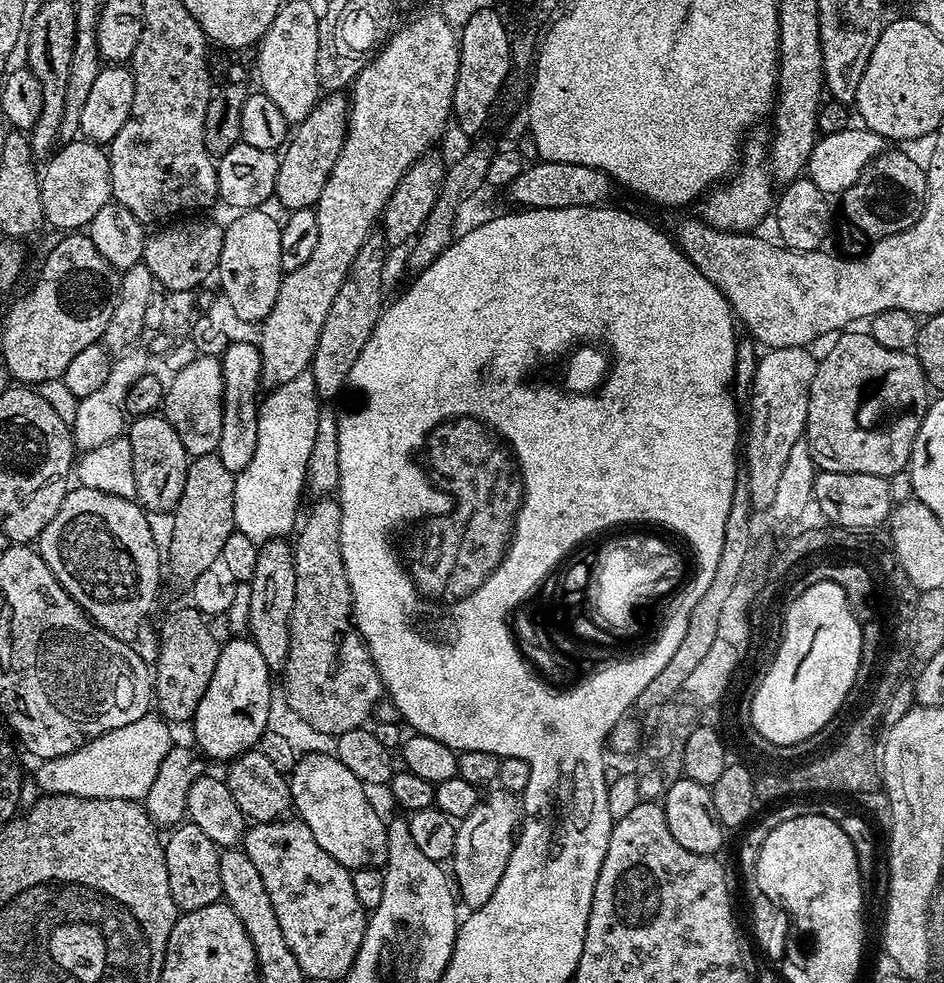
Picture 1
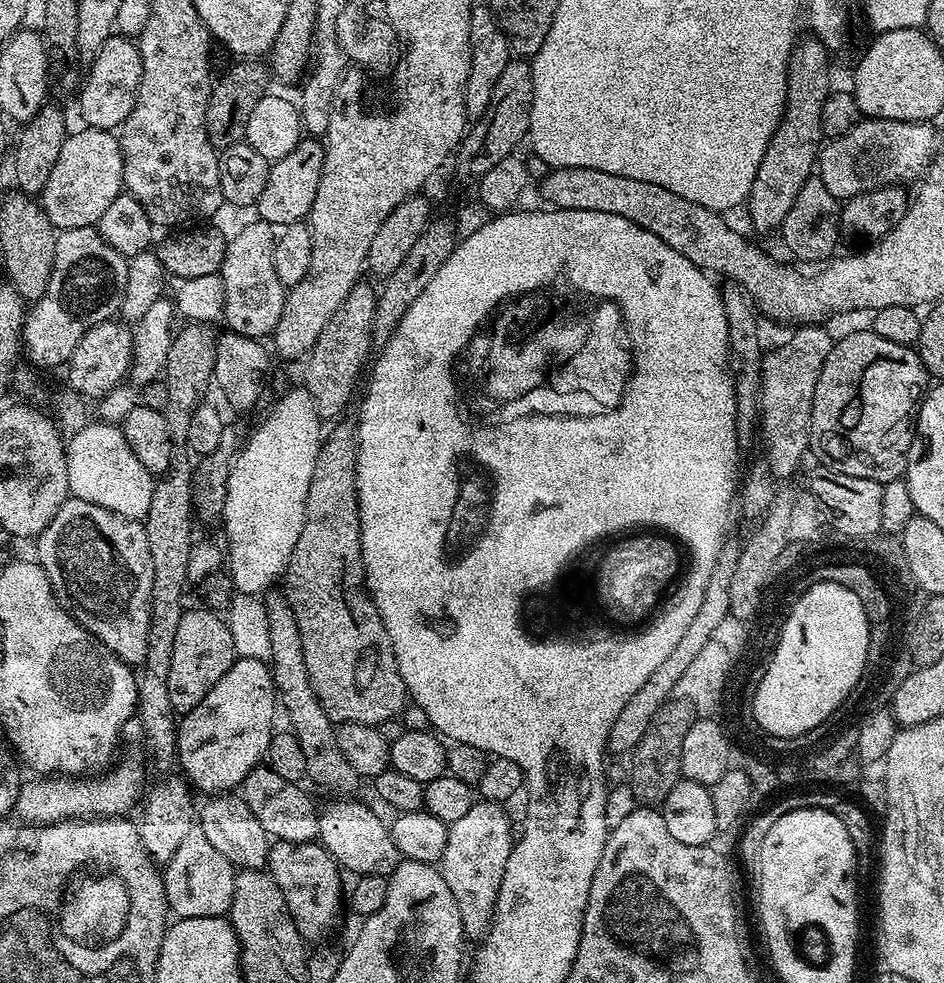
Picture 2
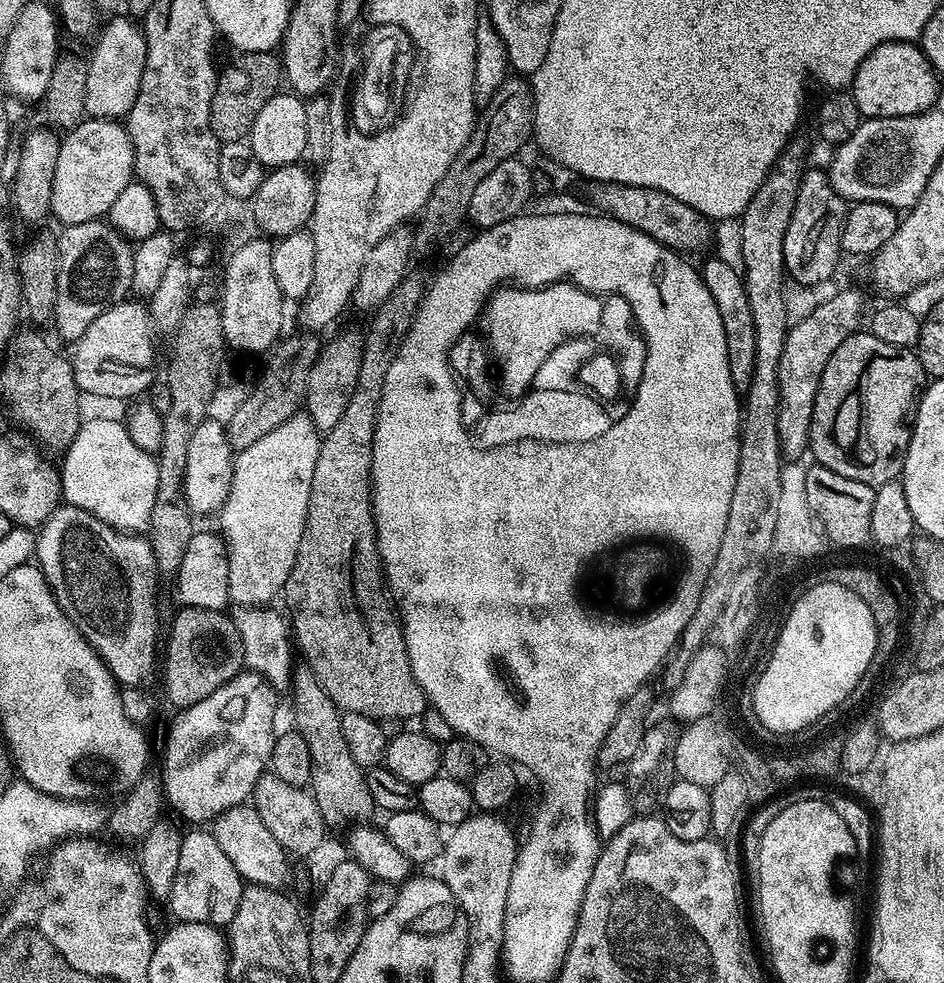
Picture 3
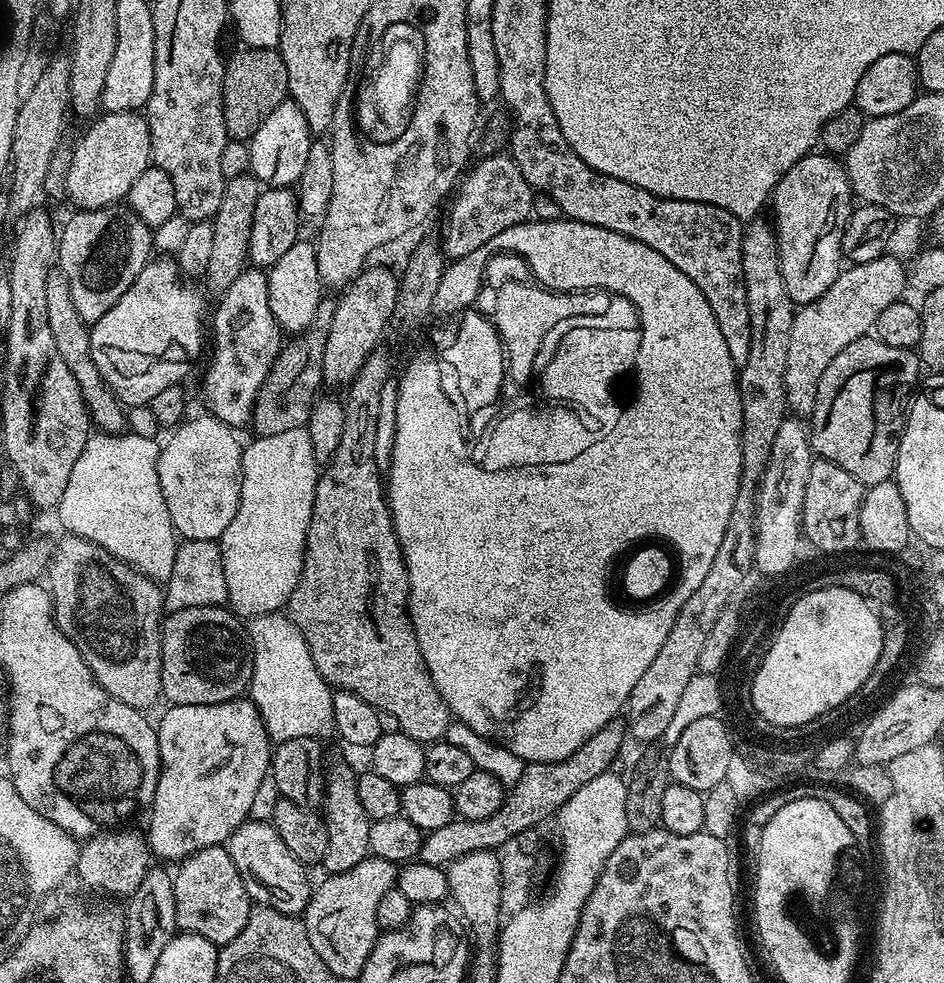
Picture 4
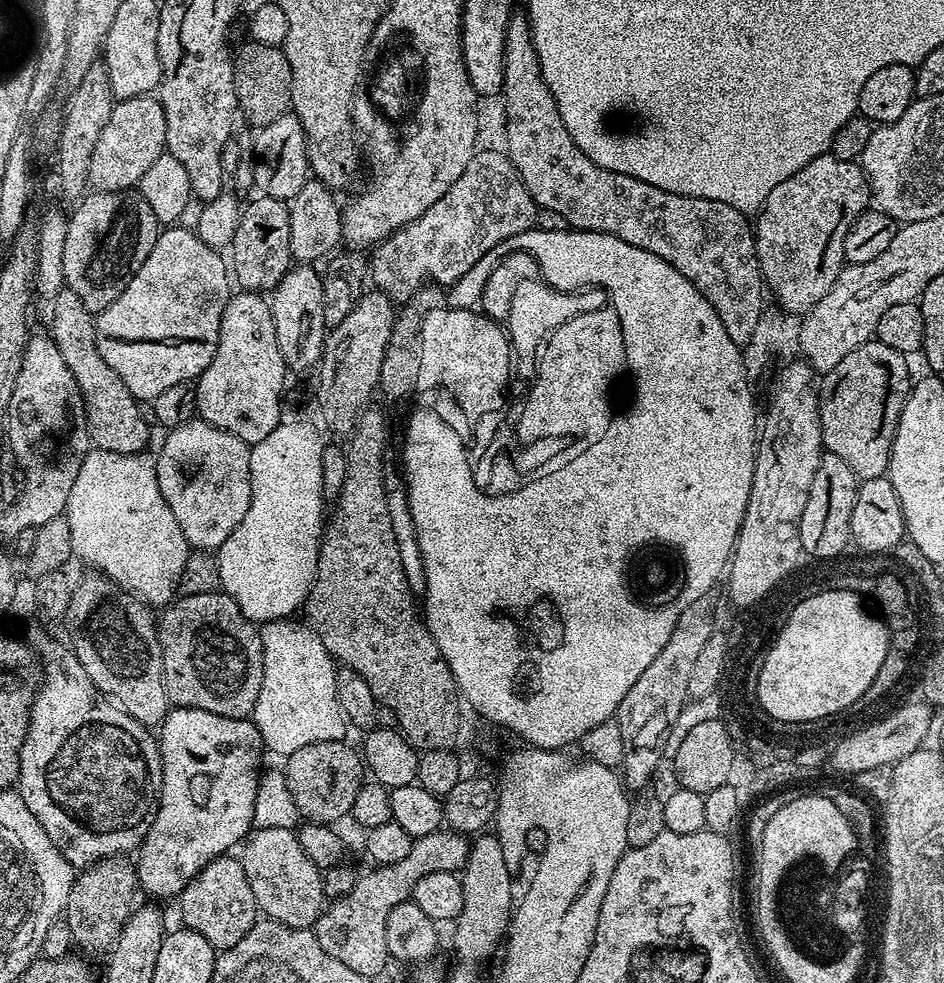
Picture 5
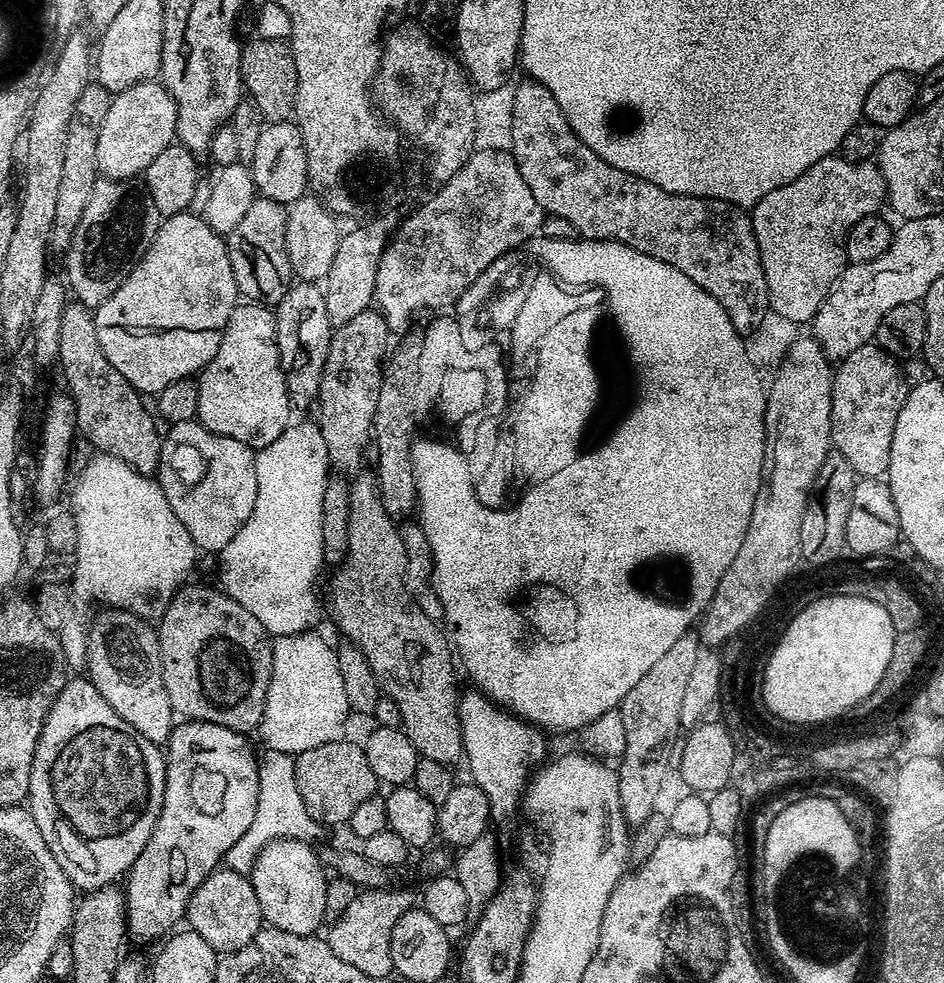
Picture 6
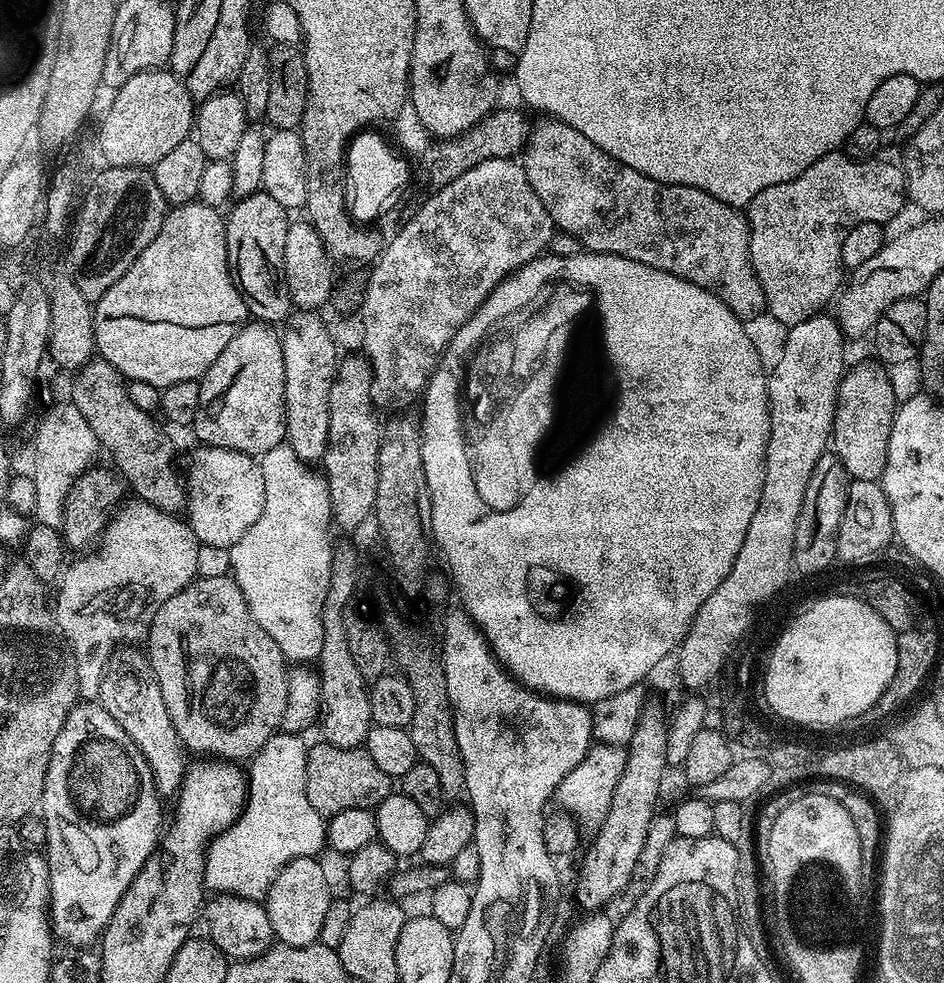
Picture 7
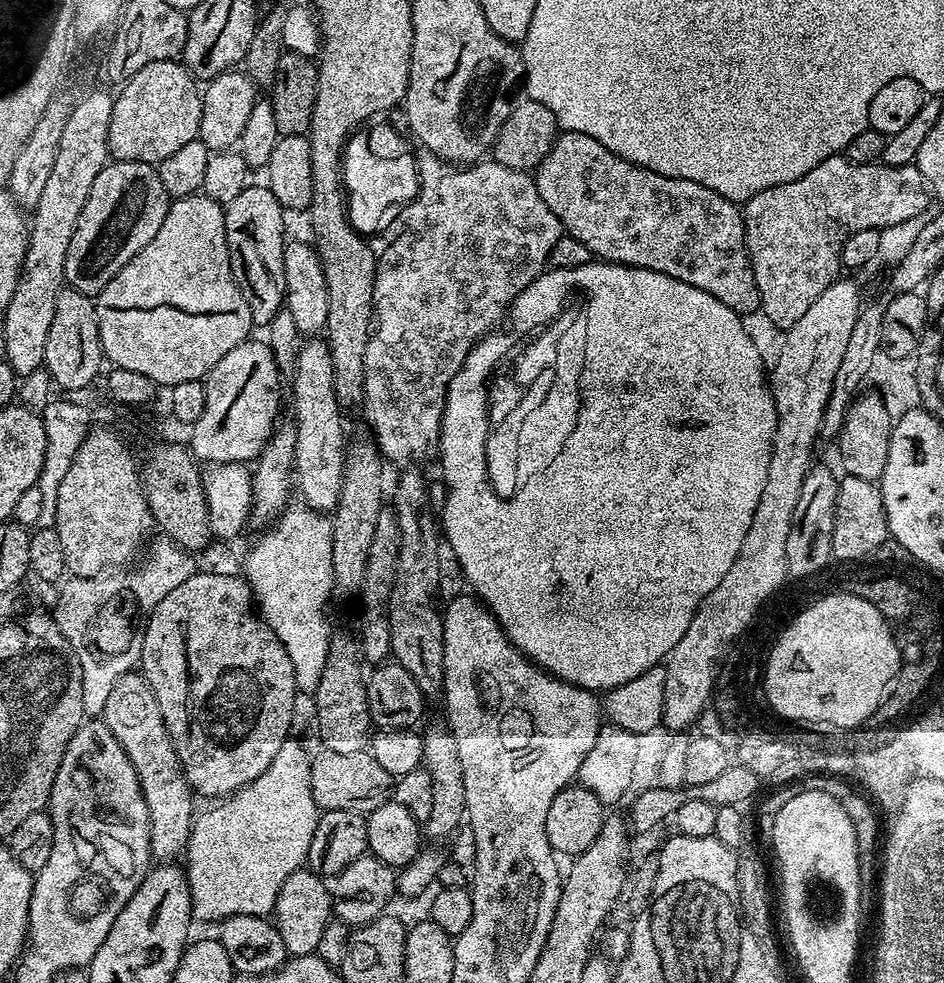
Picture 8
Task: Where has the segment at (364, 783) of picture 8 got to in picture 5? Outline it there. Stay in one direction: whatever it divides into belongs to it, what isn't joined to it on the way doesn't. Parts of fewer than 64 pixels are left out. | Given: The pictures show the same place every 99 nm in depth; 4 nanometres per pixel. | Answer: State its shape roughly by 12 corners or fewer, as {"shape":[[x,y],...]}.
{"shape":[[344,740],[294,750],[282,765],[301,817],[335,825],[366,776]]}

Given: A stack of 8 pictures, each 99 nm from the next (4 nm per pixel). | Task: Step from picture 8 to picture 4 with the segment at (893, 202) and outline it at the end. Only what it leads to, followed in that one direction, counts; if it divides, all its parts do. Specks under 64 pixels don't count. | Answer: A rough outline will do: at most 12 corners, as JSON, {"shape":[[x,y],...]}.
{"shape":[[794,162],[772,191],[796,306],[840,277],[854,207],[843,163]]}

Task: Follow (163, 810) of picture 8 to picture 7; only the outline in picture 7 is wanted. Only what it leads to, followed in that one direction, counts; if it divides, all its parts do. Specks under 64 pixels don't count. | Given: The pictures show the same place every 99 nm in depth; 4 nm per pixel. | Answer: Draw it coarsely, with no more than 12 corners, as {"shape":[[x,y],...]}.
{"shape":[[113,651],[98,702],[134,738],[156,791],[186,752],[143,651]]}

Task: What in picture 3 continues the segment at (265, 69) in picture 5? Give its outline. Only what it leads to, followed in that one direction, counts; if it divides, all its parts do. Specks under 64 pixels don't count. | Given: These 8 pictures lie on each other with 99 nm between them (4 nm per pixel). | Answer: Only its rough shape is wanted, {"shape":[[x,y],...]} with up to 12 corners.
{"shape":[[275,51],[242,52],[216,77],[210,126],[245,139],[282,88]]}

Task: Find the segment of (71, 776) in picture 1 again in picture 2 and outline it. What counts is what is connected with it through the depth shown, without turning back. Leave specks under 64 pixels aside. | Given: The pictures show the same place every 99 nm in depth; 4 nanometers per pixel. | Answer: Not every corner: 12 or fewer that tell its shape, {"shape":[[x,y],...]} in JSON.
{"shape":[[144,768],[25,779],[15,815],[36,826],[127,817]]}

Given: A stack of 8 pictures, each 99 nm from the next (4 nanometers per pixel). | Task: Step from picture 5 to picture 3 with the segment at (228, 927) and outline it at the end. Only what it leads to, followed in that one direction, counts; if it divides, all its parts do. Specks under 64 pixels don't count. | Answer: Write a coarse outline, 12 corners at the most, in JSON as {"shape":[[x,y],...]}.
{"shape":[[208,830],[184,832],[166,904],[223,929],[246,881]]}

